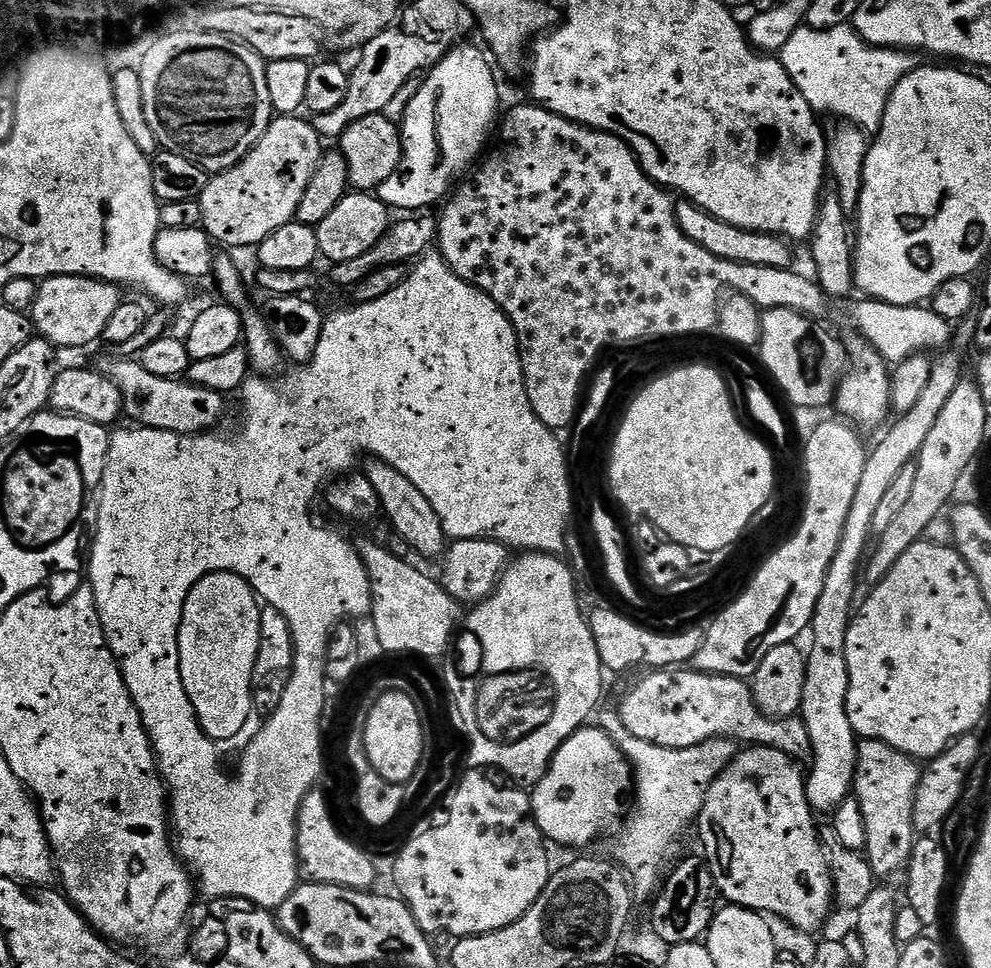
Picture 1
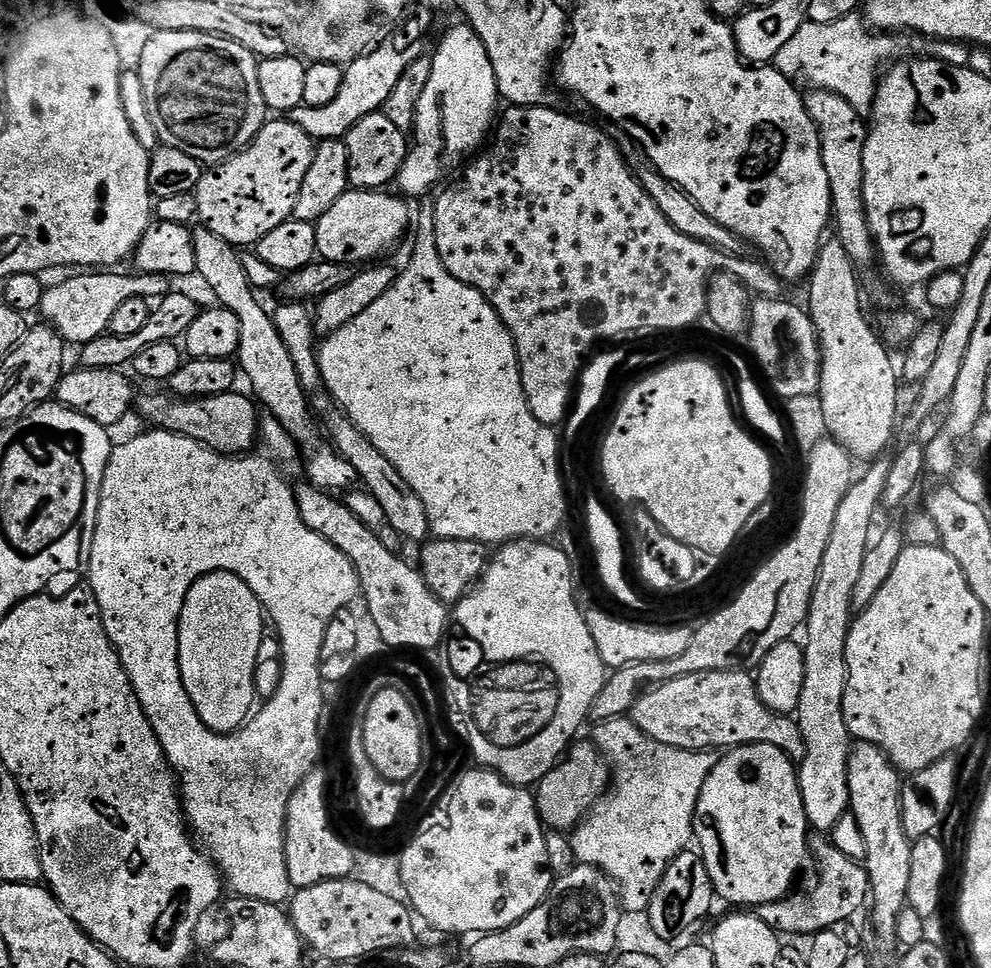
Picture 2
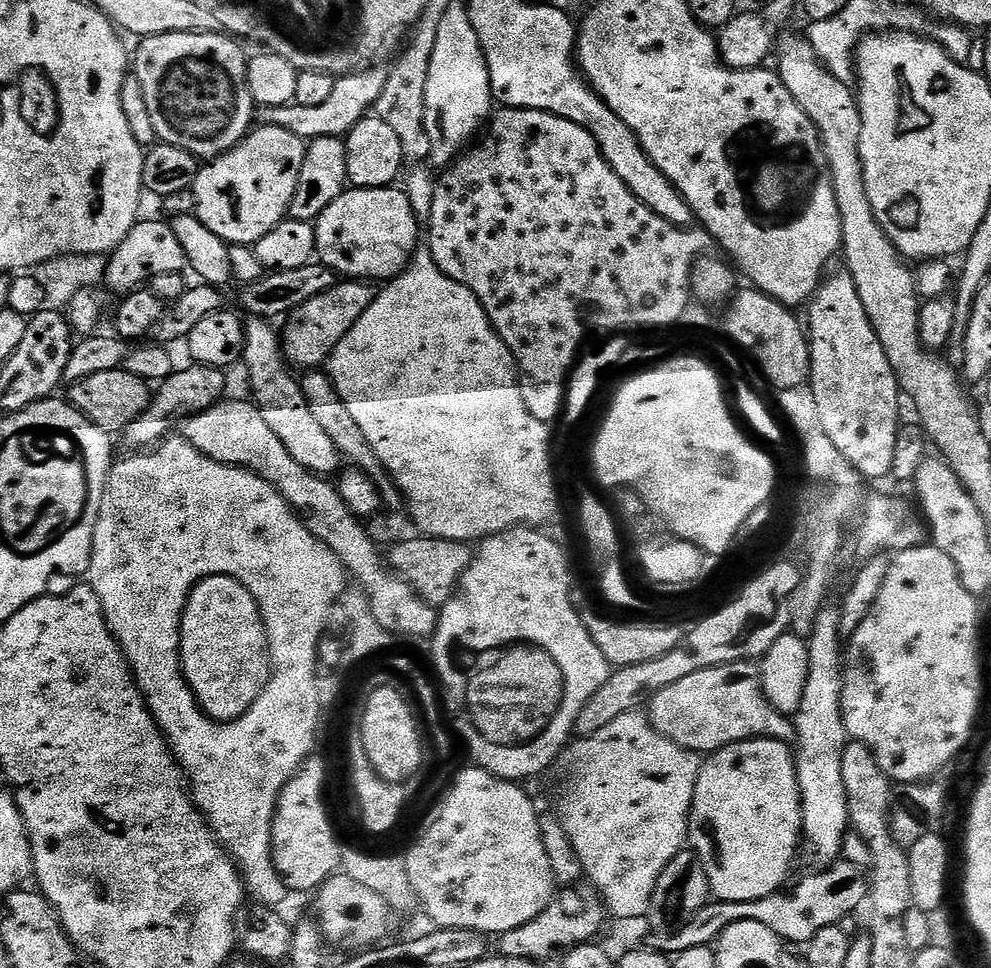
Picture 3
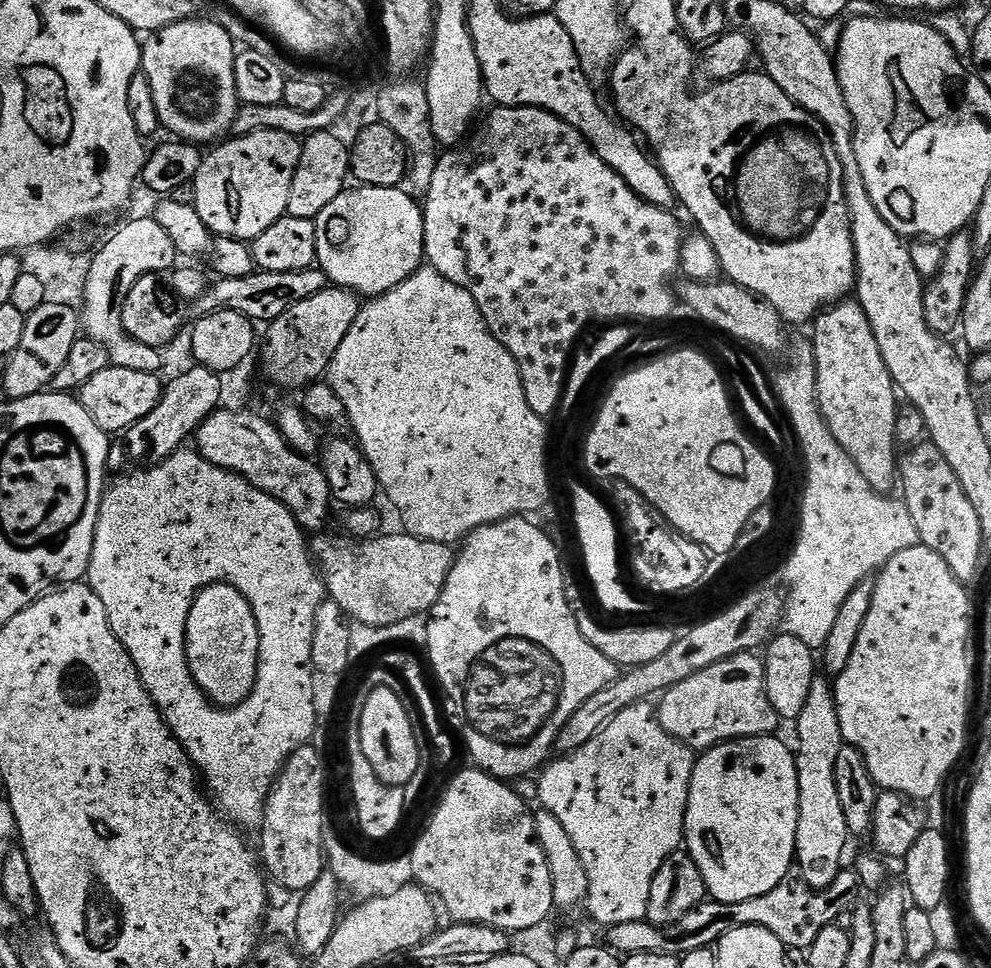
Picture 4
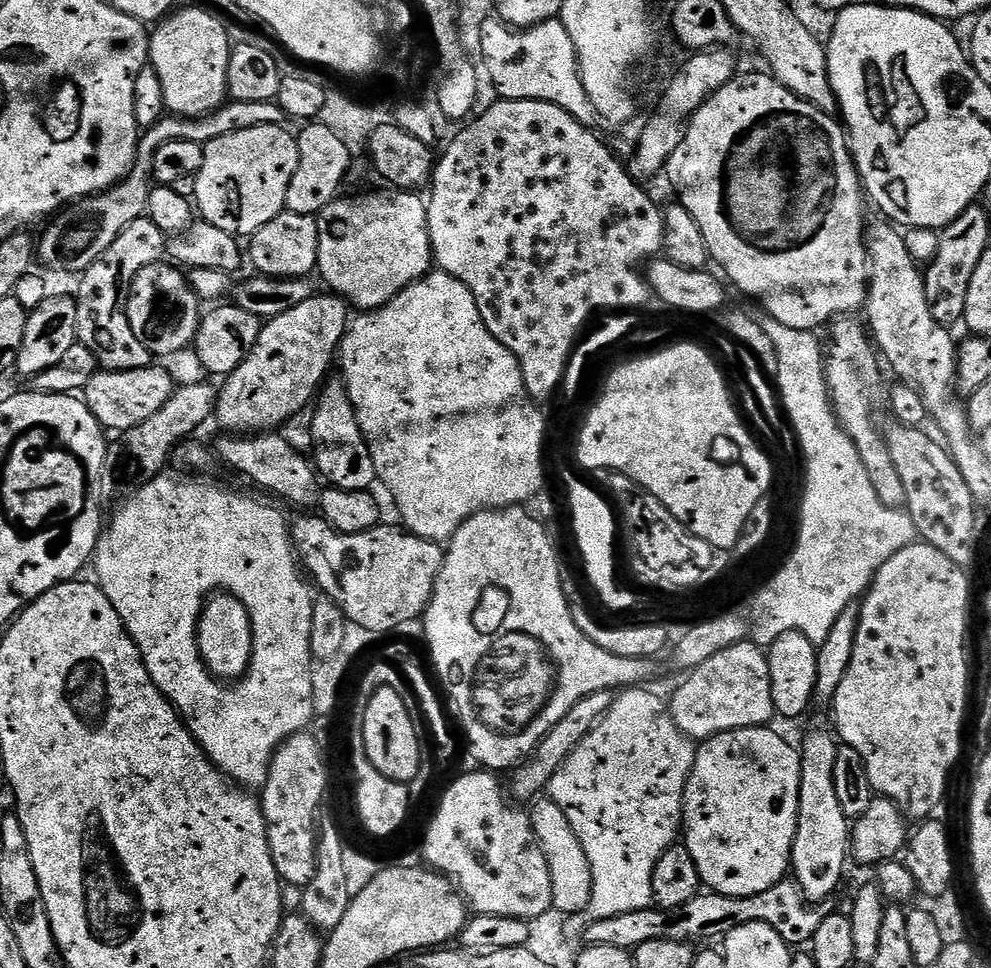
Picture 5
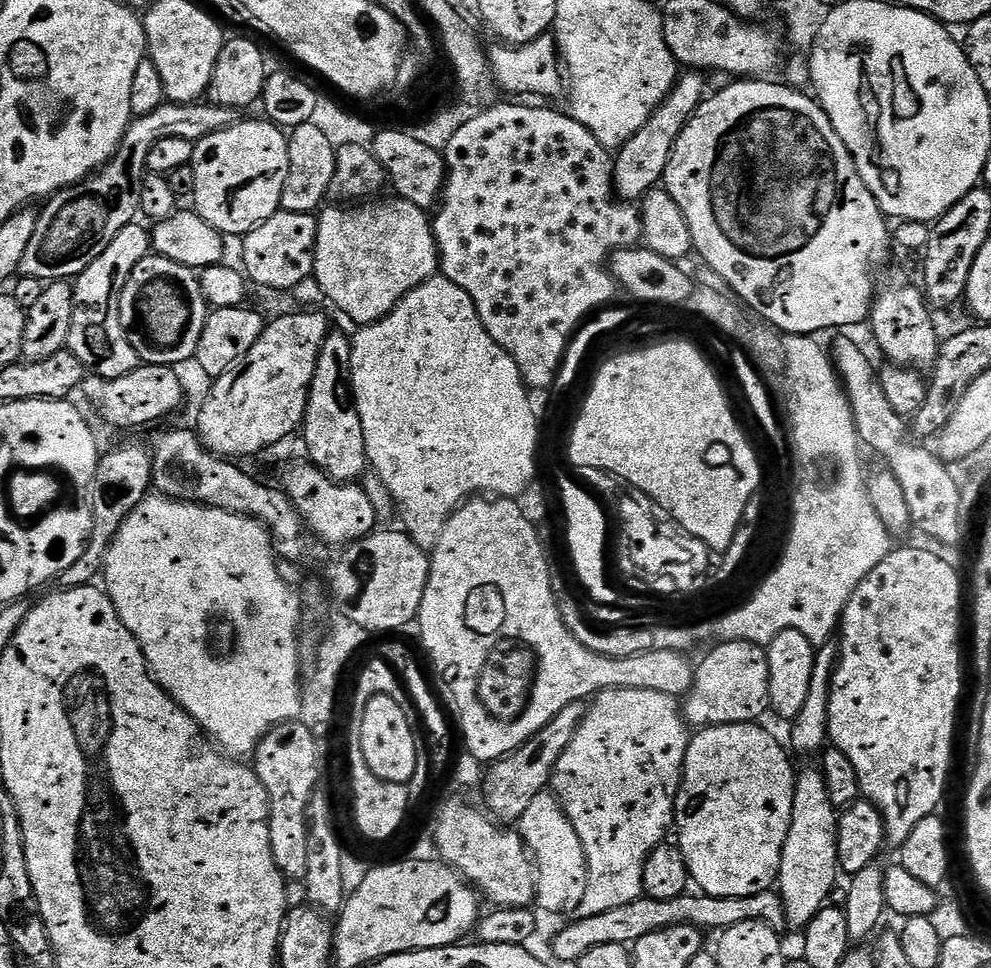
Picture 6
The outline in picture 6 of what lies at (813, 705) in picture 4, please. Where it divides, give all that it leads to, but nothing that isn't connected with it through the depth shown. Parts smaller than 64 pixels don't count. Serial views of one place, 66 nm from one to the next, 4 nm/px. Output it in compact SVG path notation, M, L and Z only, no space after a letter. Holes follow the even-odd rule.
M801 771L796 777L794 810L788 837L782 850L778 891L784 899L784 913L789 925L803 930L829 903L828 895L836 884L836 822L838 810L830 802L823 771Z

